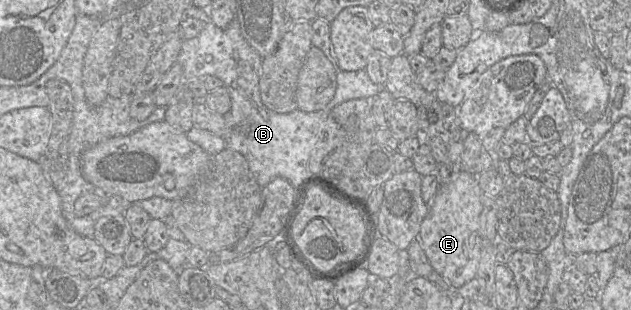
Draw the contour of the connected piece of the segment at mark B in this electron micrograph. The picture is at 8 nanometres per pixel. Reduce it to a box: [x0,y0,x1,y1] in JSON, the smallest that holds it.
[176,18,384,191]

